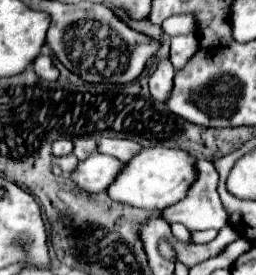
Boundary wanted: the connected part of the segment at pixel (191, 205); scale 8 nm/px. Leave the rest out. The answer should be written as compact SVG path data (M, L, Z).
M198 160L198 180L188 190L186 198L162 212L166 222L180 222L188 230L220 230L228 224L228 214L218 198L218 172L210 160Z

